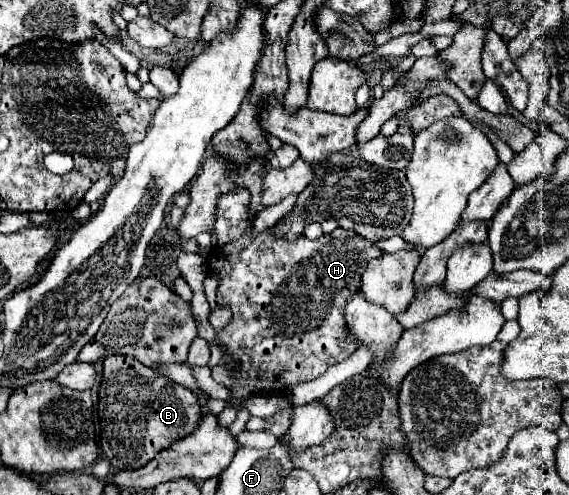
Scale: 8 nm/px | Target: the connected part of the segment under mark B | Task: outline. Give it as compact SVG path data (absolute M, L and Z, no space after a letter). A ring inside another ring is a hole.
M109 355L103 361L97 411L101 419L99 443L111 467L117 471L145 467L159 451L193 433L201 419L199 401L187 387L125 355Z

